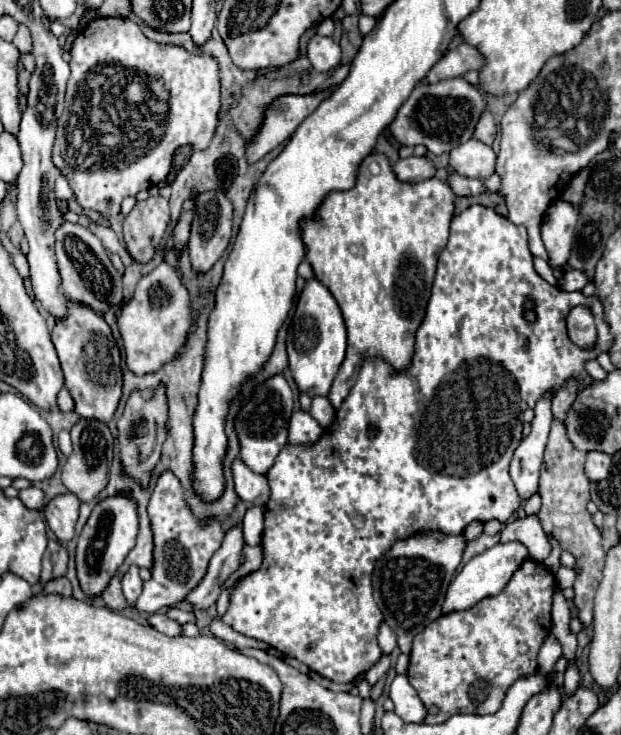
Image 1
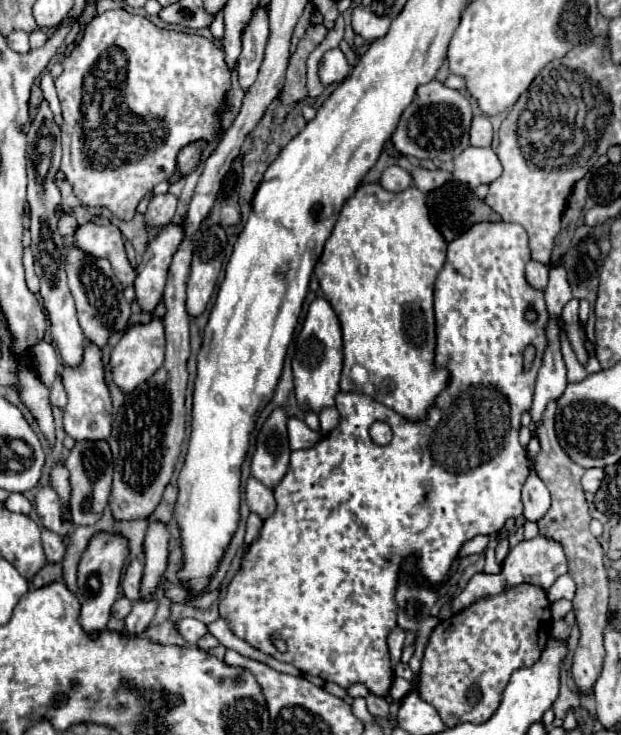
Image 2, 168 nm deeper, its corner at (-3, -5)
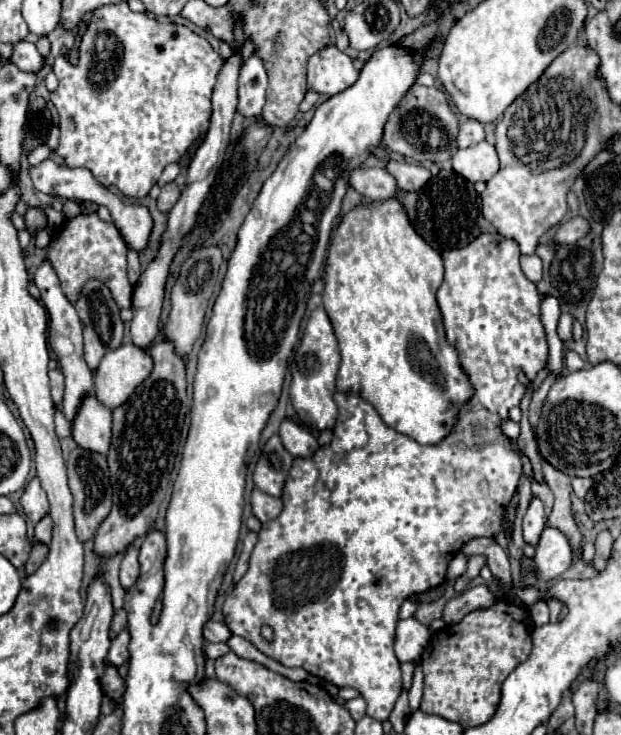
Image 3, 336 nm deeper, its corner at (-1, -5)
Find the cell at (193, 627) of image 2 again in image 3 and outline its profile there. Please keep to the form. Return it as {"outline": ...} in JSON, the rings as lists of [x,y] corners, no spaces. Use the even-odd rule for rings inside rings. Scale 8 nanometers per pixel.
{"outline":[[[209,621],[205,625],[205,631],[203,633],[205,633],[205,639],[207,641],[213,641],[213,643],[219,643],[219,641],[225,643],[233,635],[225,623],[217,623],[217,621]]]}

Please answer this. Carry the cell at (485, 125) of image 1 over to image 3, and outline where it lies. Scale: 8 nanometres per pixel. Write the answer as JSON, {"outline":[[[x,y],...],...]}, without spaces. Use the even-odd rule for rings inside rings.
{"outline":[[[465,119],[459,127],[459,135],[457,135],[457,147],[471,147],[477,145],[485,139],[485,131],[483,131],[483,123],[475,121],[475,119]]]}

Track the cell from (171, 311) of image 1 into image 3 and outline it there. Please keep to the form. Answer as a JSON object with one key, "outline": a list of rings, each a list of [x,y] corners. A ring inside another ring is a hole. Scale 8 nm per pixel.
{"outline":[[[133,343],[107,353],[95,371],[95,397],[107,409],[115,409],[141,385],[151,373],[151,357]]]}

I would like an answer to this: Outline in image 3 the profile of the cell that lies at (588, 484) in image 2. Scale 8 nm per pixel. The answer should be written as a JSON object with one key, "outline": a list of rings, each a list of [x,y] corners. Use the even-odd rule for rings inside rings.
{"outline":[[[575,477],[575,479],[571,481],[571,485],[573,485],[573,493],[575,493],[579,499],[583,499],[583,497],[587,495],[587,491],[591,489],[593,481],[591,481],[591,479],[579,479],[579,477]]]}

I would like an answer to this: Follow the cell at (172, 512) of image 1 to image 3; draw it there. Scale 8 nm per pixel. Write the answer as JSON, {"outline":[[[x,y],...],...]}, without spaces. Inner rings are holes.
{"outline":[[[123,631],[123,633],[119,633],[113,639],[111,649],[109,649],[109,655],[107,655],[107,663],[113,665],[113,667],[121,667],[127,661],[127,657],[129,657],[127,645],[129,645],[129,633]]]}

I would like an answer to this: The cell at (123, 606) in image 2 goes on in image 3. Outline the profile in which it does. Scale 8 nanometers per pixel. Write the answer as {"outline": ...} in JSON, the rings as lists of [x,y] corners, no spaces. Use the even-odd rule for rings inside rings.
{"outline":[[[121,609],[121,611],[115,613],[113,623],[111,623],[111,639],[115,639],[125,627],[127,627],[127,613]]]}

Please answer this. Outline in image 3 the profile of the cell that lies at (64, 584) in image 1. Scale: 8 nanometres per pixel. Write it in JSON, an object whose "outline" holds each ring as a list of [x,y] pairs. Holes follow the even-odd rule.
{"outline":[[[35,541],[33,547],[31,547],[31,553],[29,553],[29,559],[25,563],[25,569],[27,569],[27,575],[35,573],[35,569],[39,569],[39,565],[45,561],[47,557],[47,545]]]}

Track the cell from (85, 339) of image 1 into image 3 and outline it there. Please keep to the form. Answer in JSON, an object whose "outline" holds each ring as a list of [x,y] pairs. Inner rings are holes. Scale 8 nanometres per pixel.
{"outline":[[[95,395],[85,397],[71,431],[79,447],[107,455],[111,445],[111,411],[103,409]]]}

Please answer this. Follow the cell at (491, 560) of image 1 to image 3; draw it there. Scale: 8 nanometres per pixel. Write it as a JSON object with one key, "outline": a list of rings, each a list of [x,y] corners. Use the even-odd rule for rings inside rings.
{"outline":[[[547,527],[541,533],[541,541],[535,549],[535,565],[537,565],[537,575],[545,581],[559,577],[571,567],[571,545],[569,539],[559,531]]]}

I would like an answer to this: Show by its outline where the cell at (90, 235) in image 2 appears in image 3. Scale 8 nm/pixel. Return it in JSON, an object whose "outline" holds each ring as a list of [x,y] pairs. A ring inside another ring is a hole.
{"outline":[[[97,213],[77,215],[73,219],[67,219],[63,223],[63,227],[55,233],[51,243],[47,245],[45,259],[53,265],[57,277],[61,279],[63,293],[73,305],[81,297],[83,285],[89,279],[97,279],[109,287],[119,309],[131,307],[133,287],[127,281],[127,249],[125,249],[125,243],[121,239],[119,231],[115,229],[115,225],[101,221],[97,217]]]}

